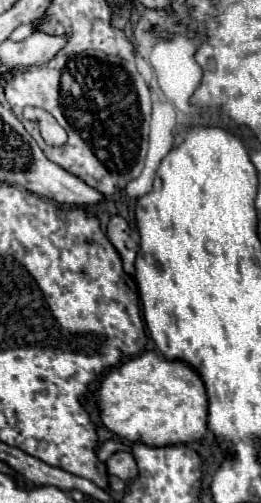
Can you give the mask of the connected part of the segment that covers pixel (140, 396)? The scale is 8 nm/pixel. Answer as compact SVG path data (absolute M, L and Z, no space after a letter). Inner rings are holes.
M146 351L110 371L94 395L106 429L130 443L144 443L150 447L182 445L206 433L208 399L204 383L196 371L182 361L168 363L156 353Z

